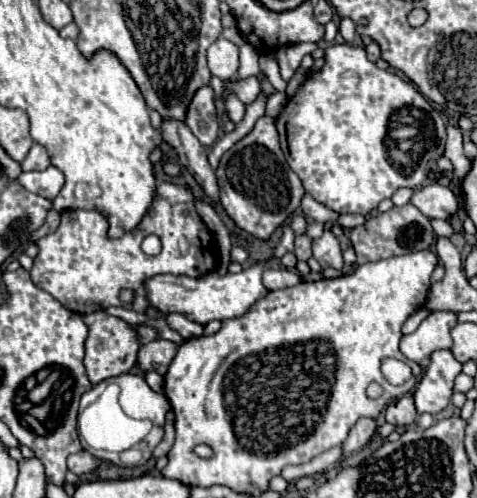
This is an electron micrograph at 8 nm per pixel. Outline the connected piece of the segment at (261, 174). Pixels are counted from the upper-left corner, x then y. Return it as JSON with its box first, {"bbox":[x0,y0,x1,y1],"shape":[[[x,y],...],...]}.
{"bbox":[216,115,304,239],"shape":[[[268,115],[260,117],[254,129],[222,155],[216,177],[220,185],[220,201],[226,213],[234,219],[236,227],[260,239],[268,239],[278,227],[282,227],[298,209],[304,195],[298,175],[288,167],[280,149],[274,119]]]}

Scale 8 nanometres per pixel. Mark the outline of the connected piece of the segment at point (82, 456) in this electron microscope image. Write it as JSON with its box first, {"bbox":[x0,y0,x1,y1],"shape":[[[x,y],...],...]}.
{"bbox":[68,451,104,475],"shape":[[[78,451],[74,455],[68,457],[68,469],[76,475],[82,475],[82,473],[90,473],[92,469],[96,469],[98,465],[102,465],[104,461],[100,459],[94,459],[88,451]]]}

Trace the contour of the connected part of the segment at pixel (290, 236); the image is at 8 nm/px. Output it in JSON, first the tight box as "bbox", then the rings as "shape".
{"bbox":[274,224,295,258],"shape":[[[285,224],[282,227],[282,237],[277,245],[277,247],[274,249],[274,255],[278,258],[282,258],[284,254],[287,252],[293,252],[294,251],[294,239],[295,234],[290,227],[290,225]]]}

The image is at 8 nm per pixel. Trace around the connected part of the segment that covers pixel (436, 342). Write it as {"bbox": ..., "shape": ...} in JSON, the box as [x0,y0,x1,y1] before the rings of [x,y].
{"bbox":[400,311,458,363],"shape":[[[432,311],[412,335],[404,335],[400,341],[400,351],[420,363],[422,359],[428,359],[432,351],[438,349],[450,349],[452,337],[450,331],[458,323],[456,313],[452,311]]]}

